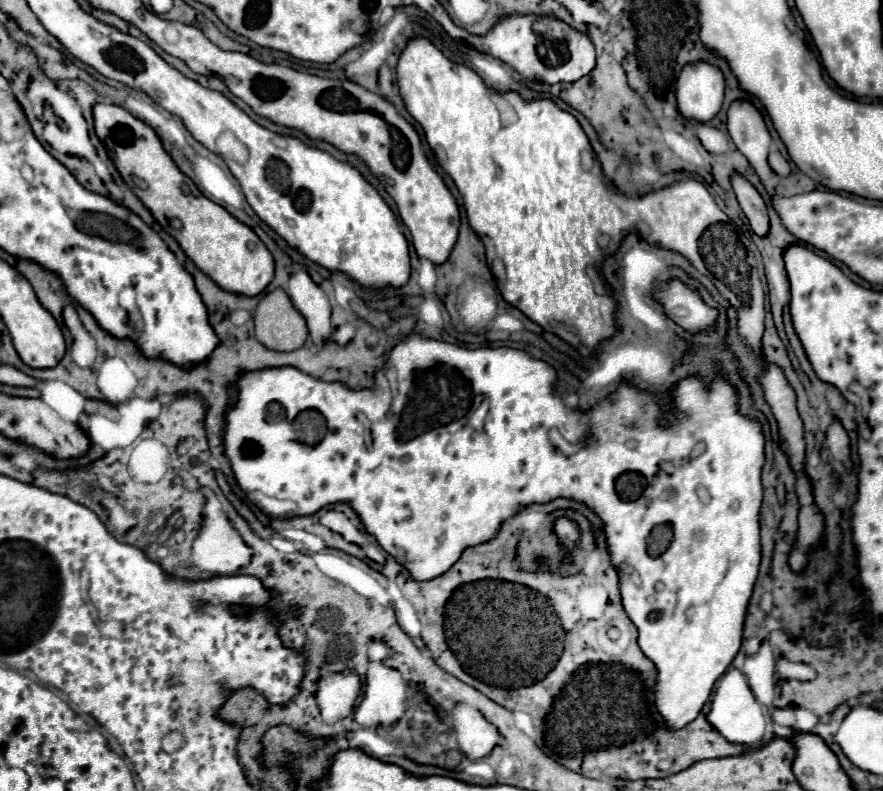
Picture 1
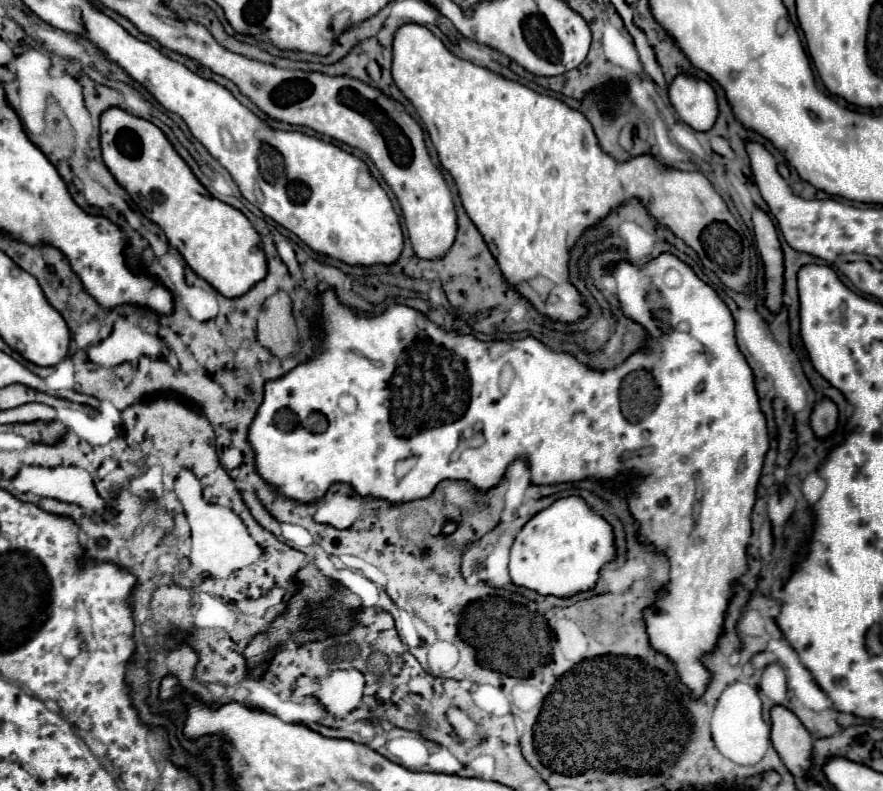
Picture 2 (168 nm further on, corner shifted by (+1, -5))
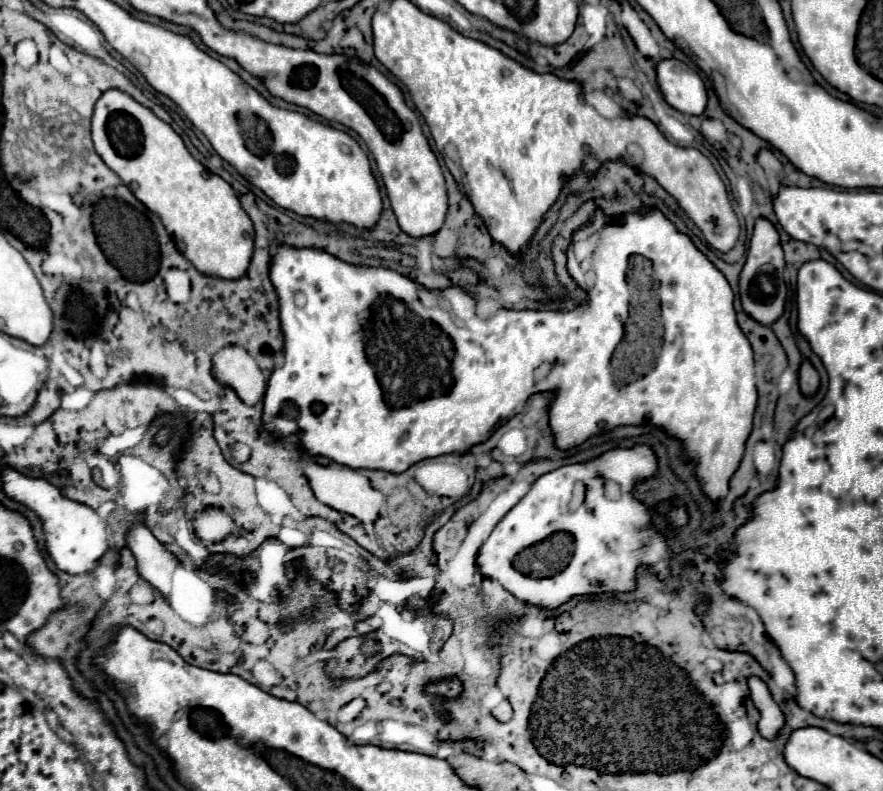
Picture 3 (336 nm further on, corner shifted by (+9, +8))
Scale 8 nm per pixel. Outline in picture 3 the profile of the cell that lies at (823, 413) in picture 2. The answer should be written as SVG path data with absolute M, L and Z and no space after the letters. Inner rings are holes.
M802 360L800 364L800 388L804 394L814 394L818 390L818 384L820 384L820 376L816 372L816 368L812 366L810 360Z

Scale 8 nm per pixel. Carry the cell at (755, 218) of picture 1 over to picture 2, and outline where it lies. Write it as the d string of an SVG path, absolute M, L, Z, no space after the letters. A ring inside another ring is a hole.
M754 207L752 211L752 223L754 223L754 235L756 245L760 251L760 257L766 267L766 307L770 311L778 311L782 305L782 249L776 235L776 227L770 221L768 213Z

